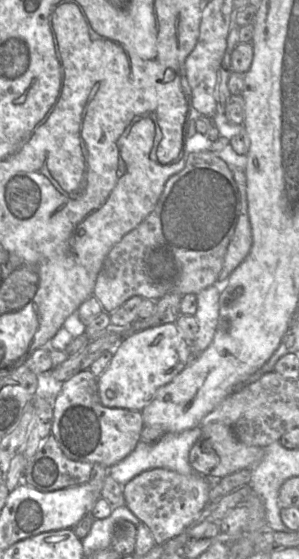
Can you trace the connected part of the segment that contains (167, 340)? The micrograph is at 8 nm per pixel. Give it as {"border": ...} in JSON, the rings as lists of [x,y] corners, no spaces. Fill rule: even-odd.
{"border":[[[176,323],[147,328],[126,337],[114,349],[111,362],[97,378],[101,403],[107,408],[142,411],[154,399],[157,391],[180,374],[191,360],[191,344],[182,336]]]}

